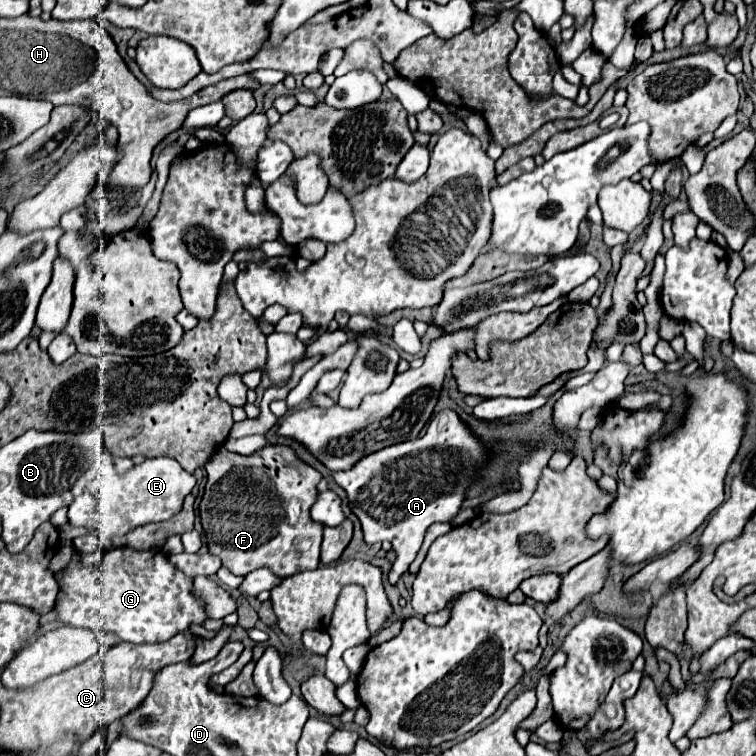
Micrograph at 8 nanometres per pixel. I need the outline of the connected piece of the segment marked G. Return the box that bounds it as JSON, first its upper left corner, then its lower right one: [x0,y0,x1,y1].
[54,549,206,643]

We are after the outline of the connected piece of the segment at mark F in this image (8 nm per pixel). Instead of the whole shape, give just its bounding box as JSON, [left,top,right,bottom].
[200,445,324,577]

